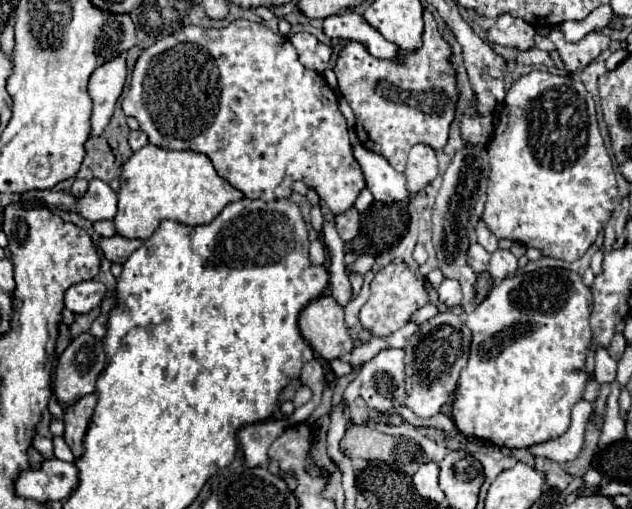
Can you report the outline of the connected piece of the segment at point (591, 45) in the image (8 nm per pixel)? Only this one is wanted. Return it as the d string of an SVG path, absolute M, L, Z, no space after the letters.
M555 27L551 31L551 41L557 47L563 63L565 63L565 69L575 73L575 71L581 71L585 69L591 61L595 61L603 51L607 51L611 39L599 31L593 31L589 35L585 35L581 41L575 41L575 43L569 43L563 33L561 33L559 27Z

